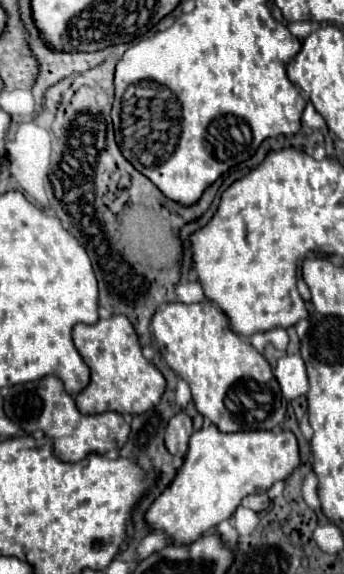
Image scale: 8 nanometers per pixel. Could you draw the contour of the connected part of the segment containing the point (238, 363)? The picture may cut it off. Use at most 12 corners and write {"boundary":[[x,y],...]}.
{"boundary":[[165,303],[151,327],[219,431],[273,431],[271,365],[213,303]]}

